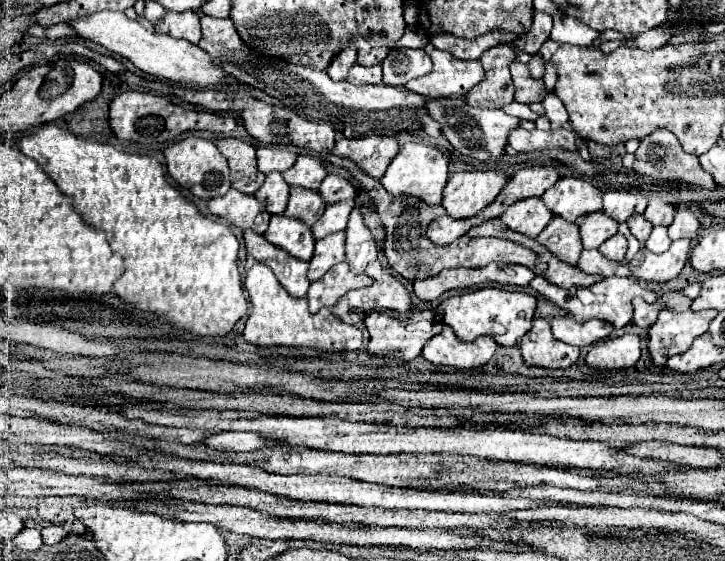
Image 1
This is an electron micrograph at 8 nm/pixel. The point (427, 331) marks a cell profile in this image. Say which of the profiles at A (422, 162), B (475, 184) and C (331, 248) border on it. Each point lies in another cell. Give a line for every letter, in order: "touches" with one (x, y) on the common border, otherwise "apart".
A: apart
B: apart
C: apart

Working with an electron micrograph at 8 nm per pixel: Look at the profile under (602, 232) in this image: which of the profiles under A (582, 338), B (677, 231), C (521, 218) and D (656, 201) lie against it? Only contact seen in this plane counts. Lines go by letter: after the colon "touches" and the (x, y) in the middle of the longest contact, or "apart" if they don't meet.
A: apart
B: apart
C: apart
D: apart

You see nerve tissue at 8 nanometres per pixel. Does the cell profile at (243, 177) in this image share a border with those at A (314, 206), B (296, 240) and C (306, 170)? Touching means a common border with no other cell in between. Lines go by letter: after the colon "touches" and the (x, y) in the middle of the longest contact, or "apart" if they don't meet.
A: apart
B: apart
C: apart

